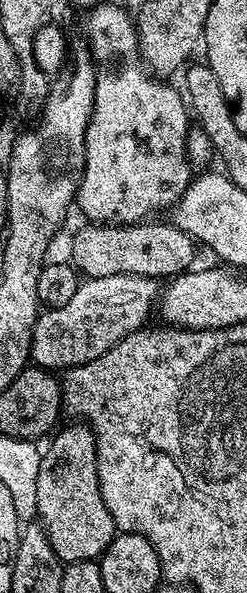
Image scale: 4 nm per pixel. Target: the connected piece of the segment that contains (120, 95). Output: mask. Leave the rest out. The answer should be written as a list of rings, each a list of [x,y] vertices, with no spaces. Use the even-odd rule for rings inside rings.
[[[126,64],[123,68],[118,68],[115,72],[102,72],[101,75],[98,77],[98,81],[96,82],[96,86],[94,87],[94,109],[92,110],[92,114],[90,115],[90,121],[88,122],[88,130],[86,131],[86,161],[84,162],[84,170],[82,171],[82,181],[78,183],[78,194],[76,197],[76,208],[79,208],[80,211],[83,212],[84,215],[87,217],[85,218],[87,221],[90,222],[113,222],[116,224],[136,224],[140,221],[143,221],[146,216],[149,214],[153,208],[166,208],[169,209],[173,207],[174,204],[177,203],[177,200],[182,197],[183,193],[186,192],[186,188],[189,187],[191,179],[192,179],[192,171],[190,172],[190,164],[186,161],[186,116],[188,120],[188,104],[187,101],[184,99],[183,93],[181,91],[178,92],[176,89],[173,88],[172,85],[166,84],[170,82],[163,82],[161,79],[155,78],[145,67],[139,66],[137,68],[134,64]]]

